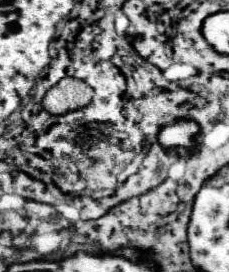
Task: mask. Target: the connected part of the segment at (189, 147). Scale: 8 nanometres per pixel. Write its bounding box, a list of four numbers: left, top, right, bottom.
[159,119,199,155]

